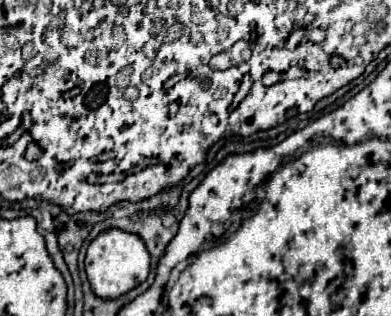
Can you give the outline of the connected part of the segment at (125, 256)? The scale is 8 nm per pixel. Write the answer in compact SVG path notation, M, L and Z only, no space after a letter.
M109 228L89 244L85 256L85 270L91 288L95 288L99 296L121 296L123 292L129 292L147 278L149 252L137 234L125 232L121 228Z

